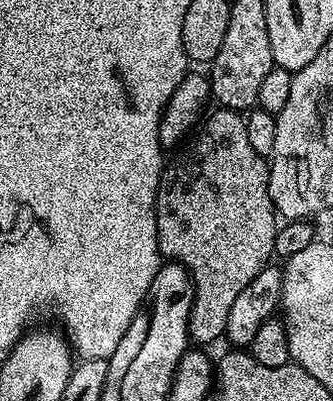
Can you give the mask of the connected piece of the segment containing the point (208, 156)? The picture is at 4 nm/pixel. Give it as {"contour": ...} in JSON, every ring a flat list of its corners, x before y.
{"contour":[[214,108,188,141,189,146,170,165,168,162,164,166,157,188,157,248,162,258,180,263,189,270,193,279,189,339,194,346,209,347,205,345,224,338,227,314,239,291,243,291,243,287,270,264,279,218,269,194,269,161,251,147,245,117,238,110]]}

